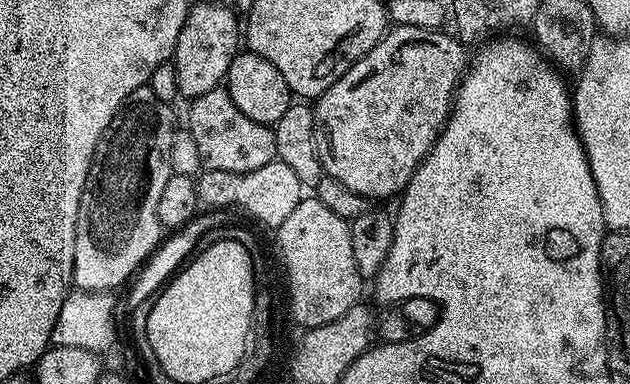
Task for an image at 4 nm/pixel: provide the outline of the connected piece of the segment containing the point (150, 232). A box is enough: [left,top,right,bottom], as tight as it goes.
[72,86,176,292]

